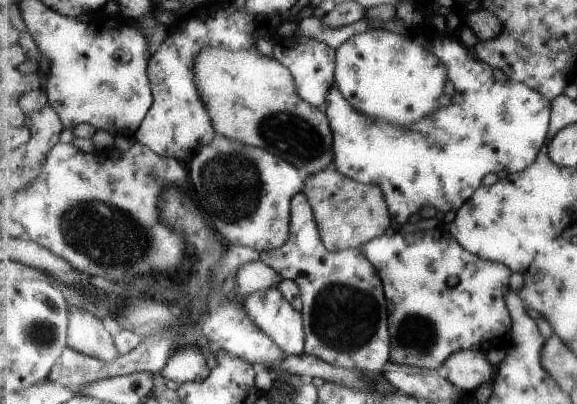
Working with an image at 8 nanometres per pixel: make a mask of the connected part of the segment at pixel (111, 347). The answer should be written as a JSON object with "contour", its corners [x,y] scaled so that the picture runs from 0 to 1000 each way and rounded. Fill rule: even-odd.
{"contour":[[[123,760],[120,844],[130,866],[182,896],[203,896],[213,881],[182,797],[159,772],[135,760]]]}

